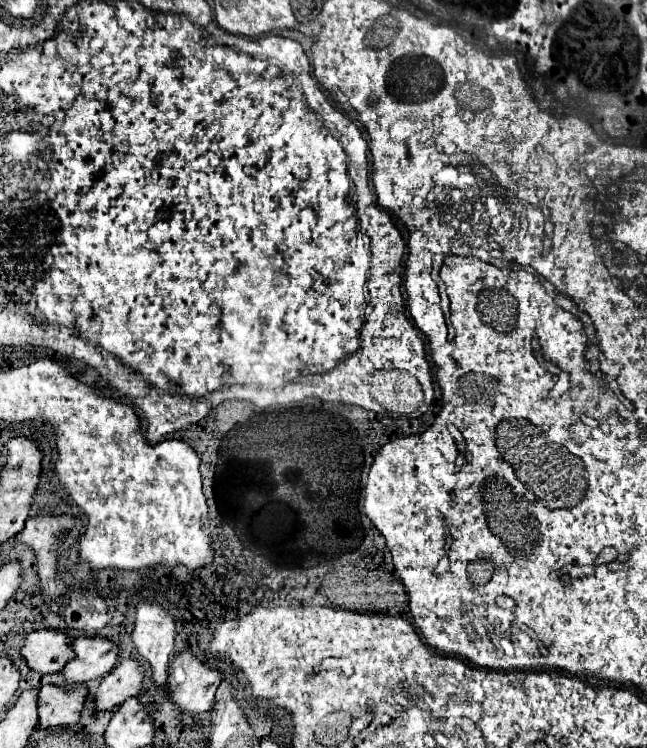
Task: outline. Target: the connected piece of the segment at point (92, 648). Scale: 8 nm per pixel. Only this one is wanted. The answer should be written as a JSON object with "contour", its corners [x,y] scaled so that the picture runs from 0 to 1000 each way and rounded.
{"contour":[[[124,850],[111,858],[117,880],[96,896],[105,914],[136,912],[164,904],[182,885],[182,861],[158,850]]]}

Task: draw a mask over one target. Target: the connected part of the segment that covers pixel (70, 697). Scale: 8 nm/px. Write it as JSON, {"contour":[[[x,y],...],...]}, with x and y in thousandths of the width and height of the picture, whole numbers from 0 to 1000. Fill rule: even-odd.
{"contour":[[[71,914],[62,920],[62,968],[59,973],[83,971],[111,971],[124,963],[130,941],[136,939],[139,922],[121,920],[93,920],[87,914]]]}

